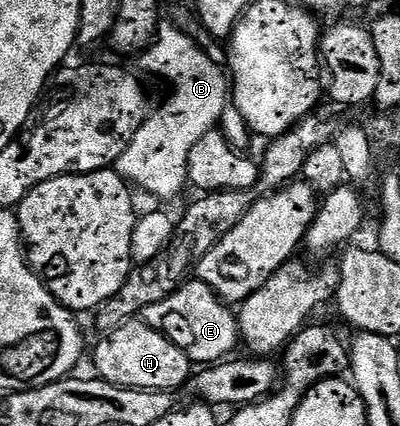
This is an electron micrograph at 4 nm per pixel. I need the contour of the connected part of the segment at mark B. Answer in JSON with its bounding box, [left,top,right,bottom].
[116,22,228,200]

